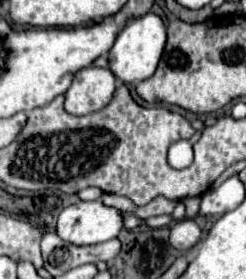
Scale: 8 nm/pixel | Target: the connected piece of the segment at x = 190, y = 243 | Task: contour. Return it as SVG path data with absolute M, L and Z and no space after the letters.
M180 219L170 227L170 243L176 249L192 249L200 241L200 227L194 219Z

